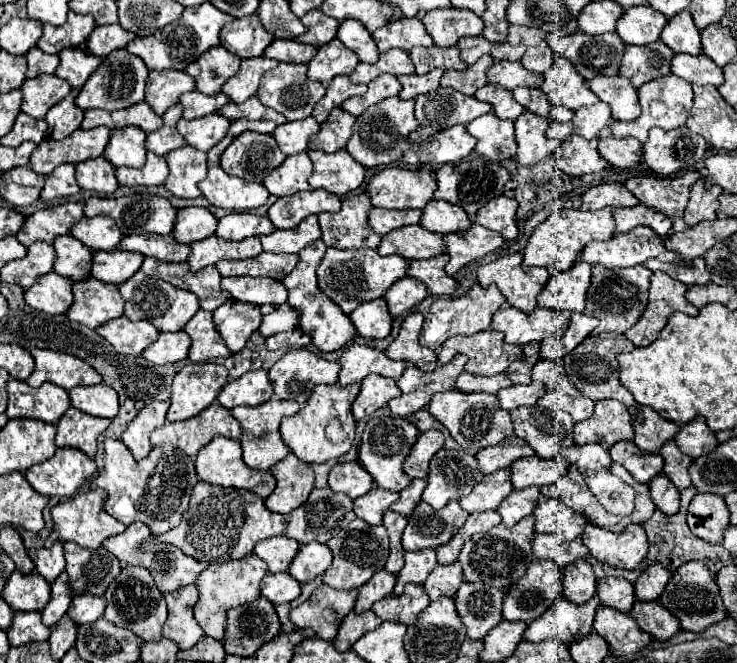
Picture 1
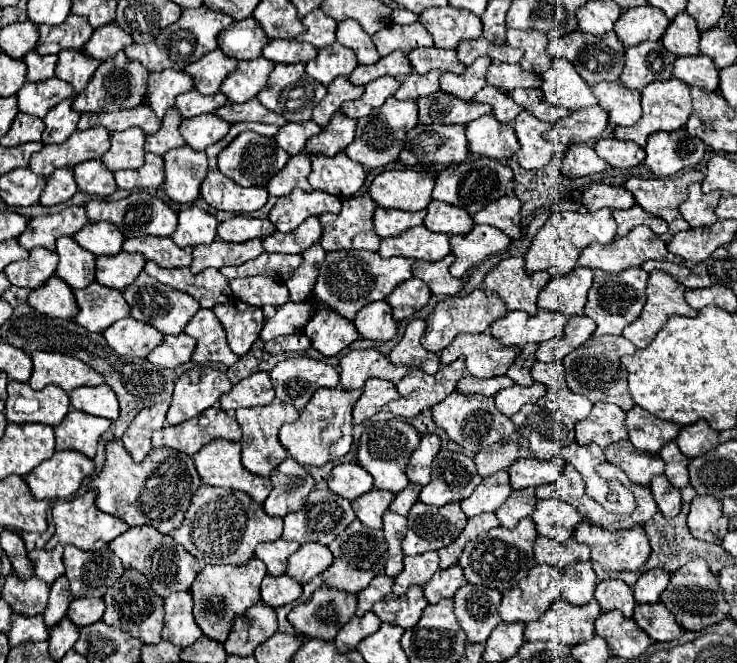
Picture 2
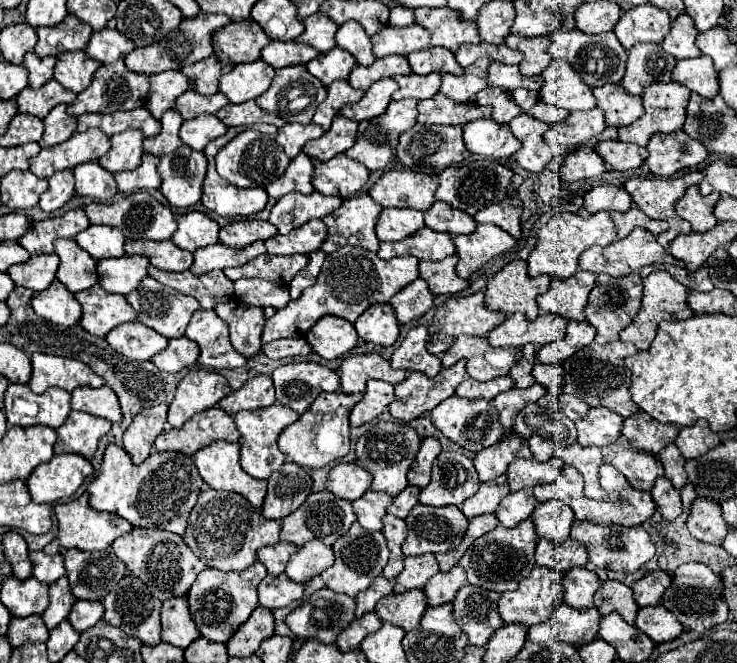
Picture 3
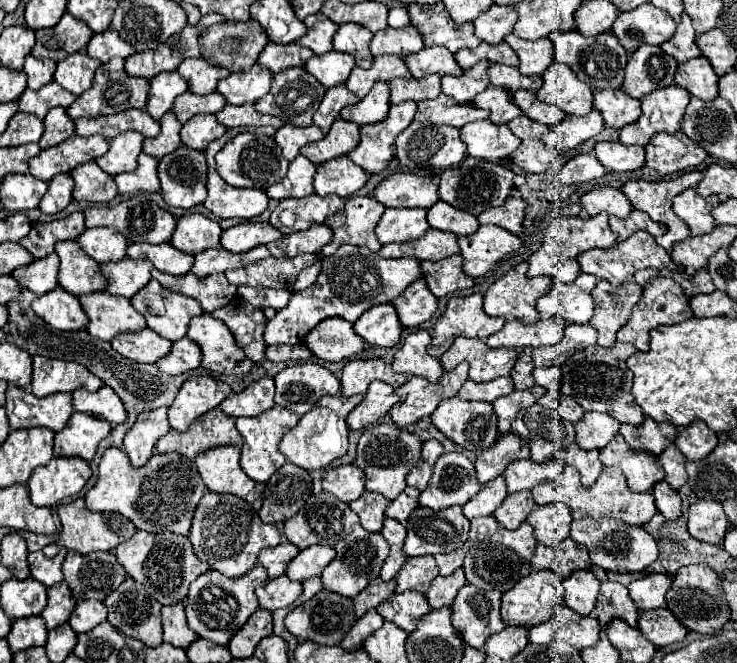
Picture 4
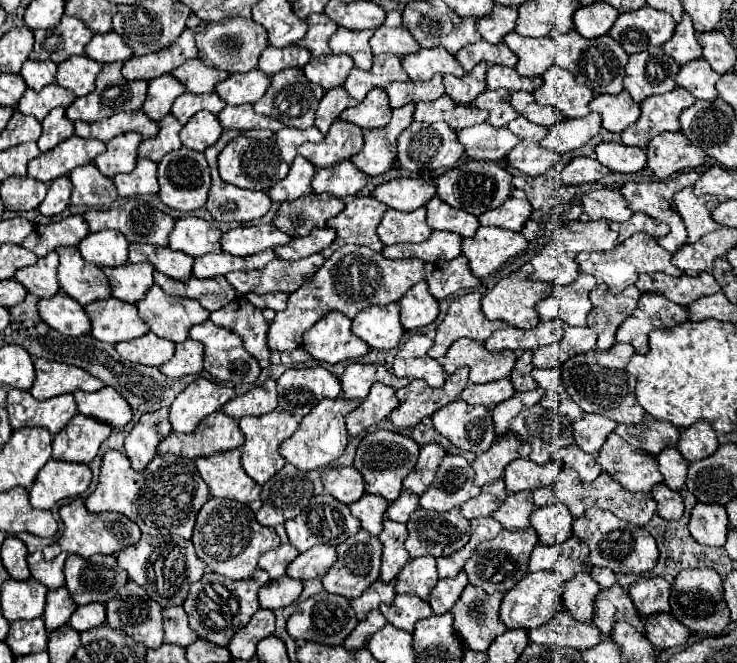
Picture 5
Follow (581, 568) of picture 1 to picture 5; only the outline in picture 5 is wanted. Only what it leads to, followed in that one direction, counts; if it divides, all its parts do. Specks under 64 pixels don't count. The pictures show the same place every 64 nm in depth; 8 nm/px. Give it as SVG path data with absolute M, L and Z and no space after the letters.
M580 572L572 580L564 582L564 606L572 614L572 618L580 622L590 622L594 616L594 598L600 592L596 580L592 580L590 572Z

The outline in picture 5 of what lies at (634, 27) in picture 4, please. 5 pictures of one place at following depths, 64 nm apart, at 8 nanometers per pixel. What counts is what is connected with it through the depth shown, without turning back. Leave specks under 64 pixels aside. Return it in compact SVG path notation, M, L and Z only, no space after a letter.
M642 6L634 12L624 12L614 22L610 36L628 52L636 54L648 46L662 46L674 34L674 20L662 10Z

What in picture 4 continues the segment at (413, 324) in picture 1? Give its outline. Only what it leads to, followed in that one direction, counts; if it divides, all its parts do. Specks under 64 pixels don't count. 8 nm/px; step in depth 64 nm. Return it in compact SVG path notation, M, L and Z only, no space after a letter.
M416 330L408 334L402 348L396 350L392 368L400 374L414 374L424 376L430 382L436 382L444 370L436 358L432 358L426 348L430 344L430 334L426 330Z

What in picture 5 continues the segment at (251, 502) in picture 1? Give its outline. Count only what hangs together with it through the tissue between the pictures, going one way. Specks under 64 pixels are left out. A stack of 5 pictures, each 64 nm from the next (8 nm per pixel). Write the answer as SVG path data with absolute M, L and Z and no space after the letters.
M210 498L204 502L196 516L196 526L192 534L192 542L200 560L208 564L208 568L216 574L228 576L232 580L244 580L256 570L258 556L266 550L280 546L280 538L274 528L258 524L254 512L236 500L224 498Z

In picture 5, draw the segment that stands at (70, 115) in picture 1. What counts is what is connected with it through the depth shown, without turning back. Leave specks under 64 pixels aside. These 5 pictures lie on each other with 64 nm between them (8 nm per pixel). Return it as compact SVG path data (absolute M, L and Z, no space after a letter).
M54 108L44 120L42 120L42 136L38 140L38 148L42 152L52 150L58 146L64 138L70 138L74 134L74 124L66 118L64 108Z

